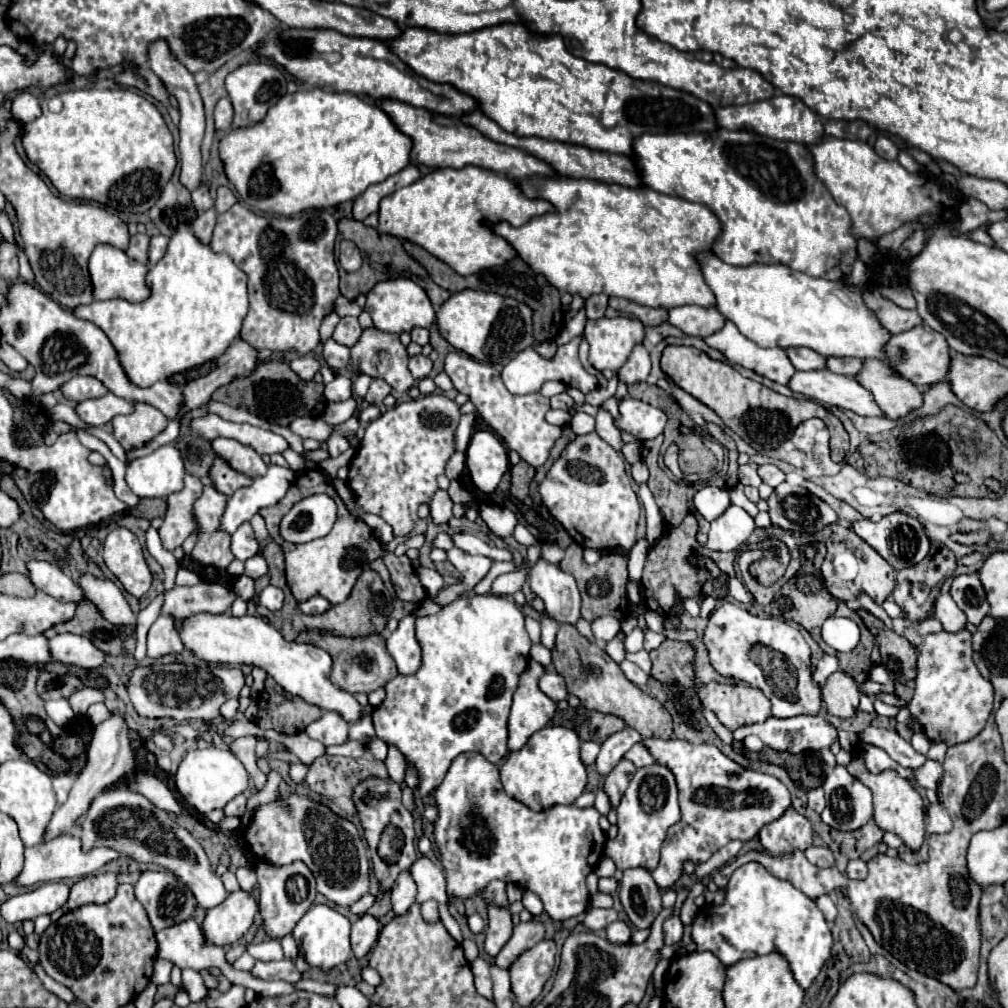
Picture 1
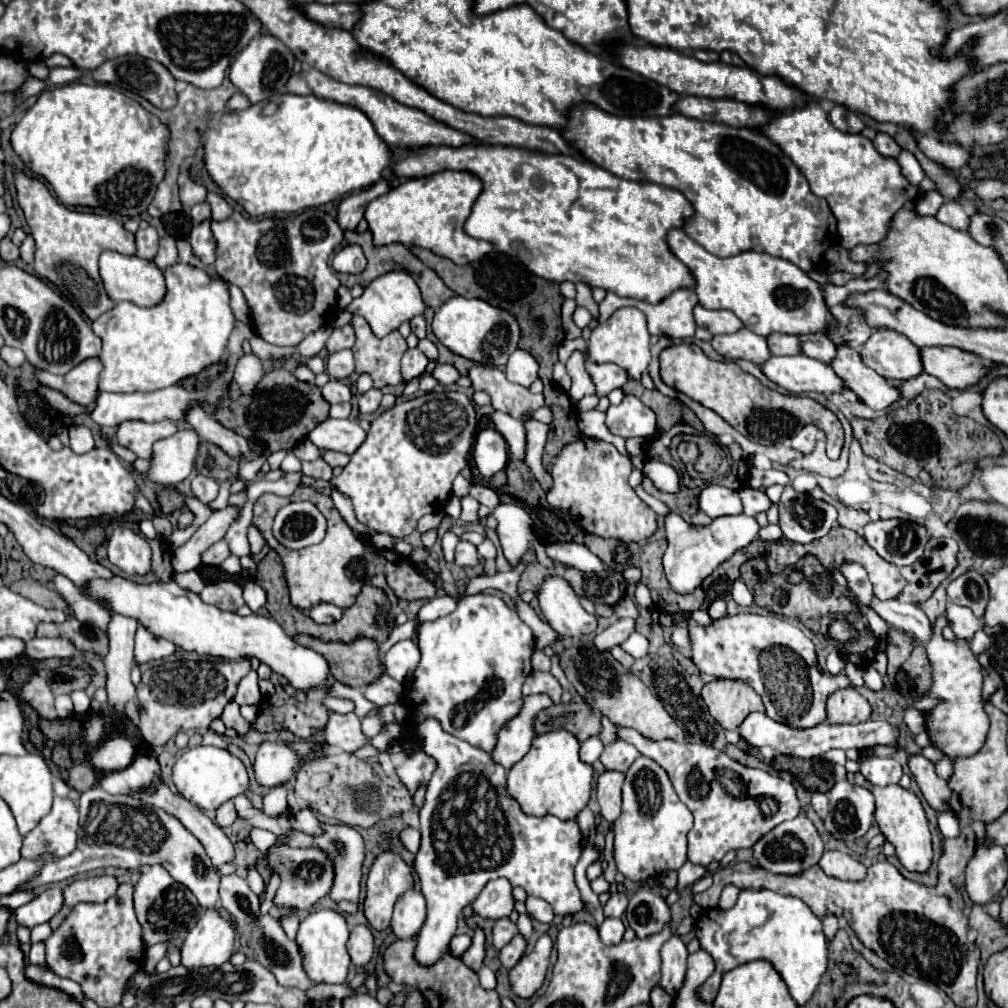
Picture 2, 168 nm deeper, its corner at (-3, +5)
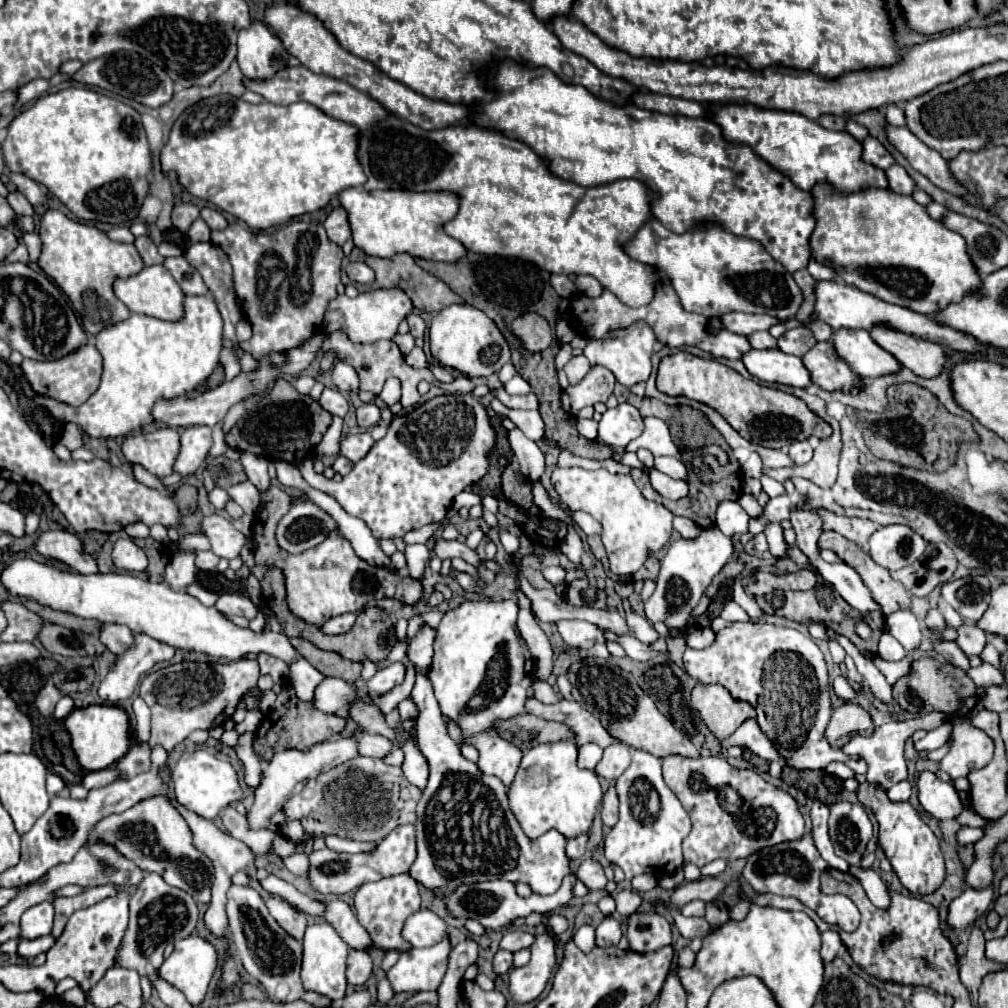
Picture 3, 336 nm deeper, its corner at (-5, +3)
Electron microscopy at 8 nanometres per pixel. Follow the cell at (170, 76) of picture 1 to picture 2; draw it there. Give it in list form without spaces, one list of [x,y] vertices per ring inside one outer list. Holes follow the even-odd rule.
[[[186,170],[180,172],[180,176],[178,176],[178,186],[180,186],[180,202],[182,202],[184,208],[190,208],[190,206],[194,206],[194,204],[204,202],[204,198],[206,198],[206,188],[200,186],[200,184],[194,184],[194,182],[190,180],[190,176],[188,176]]]

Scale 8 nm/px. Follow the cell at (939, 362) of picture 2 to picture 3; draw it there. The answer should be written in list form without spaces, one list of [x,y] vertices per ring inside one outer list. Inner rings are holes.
[[[874,326],[870,334],[884,350],[896,356],[900,364],[910,368],[914,374],[922,378],[934,378],[942,374],[946,364],[946,352],[938,344],[886,326]]]

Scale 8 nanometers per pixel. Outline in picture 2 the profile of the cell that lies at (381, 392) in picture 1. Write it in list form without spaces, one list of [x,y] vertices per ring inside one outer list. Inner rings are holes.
[[[376,388],[368,390],[366,394],[360,396],[360,402],[358,402],[360,412],[362,412],[362,414],[372,414],[372,412],[376,412],[376,410],[380,408],[380,400],[382,400],[382,392],[380,392],[380,390],[376,390]]]

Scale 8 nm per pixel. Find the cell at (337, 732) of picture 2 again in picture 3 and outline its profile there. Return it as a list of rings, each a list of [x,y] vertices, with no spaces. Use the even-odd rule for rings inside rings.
[[[358,728],[352,734],[352,740],[358,744],[360,756],[372,756],[372,758],[384,758],[392,750],[392,742],[384,736],[370,736],[370,732],[362,732]]]

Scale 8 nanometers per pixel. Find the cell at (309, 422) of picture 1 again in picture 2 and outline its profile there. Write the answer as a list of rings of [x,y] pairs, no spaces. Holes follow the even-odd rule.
[[[328,418],[320,426],[316,426],[316,430],[312,430],[312,434],[308,434],[308,440],[320,452],[334,450],[334,452],[352,456],[366,440],[366,432],[360,428],[360,424],[356,420]]]

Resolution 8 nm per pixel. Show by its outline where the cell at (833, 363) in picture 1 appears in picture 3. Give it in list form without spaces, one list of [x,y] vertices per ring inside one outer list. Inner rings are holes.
[[[804,326],[788,330],[784,336],[778,338],[778,348],[794,356],[804,356],[814,344],[816,344],[814,334],[810,332],[810,328],[804,328]]]

